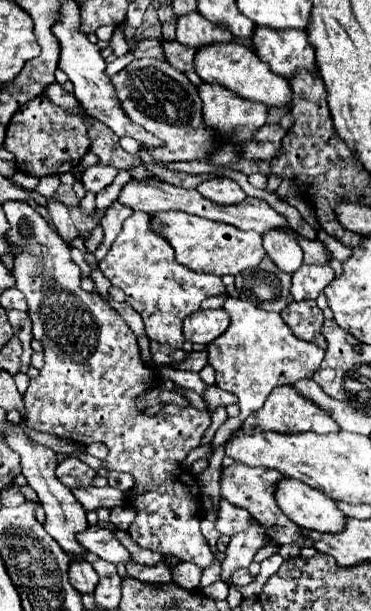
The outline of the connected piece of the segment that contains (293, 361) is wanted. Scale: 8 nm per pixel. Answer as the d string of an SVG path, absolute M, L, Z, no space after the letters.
M234 297L226 299L224 309L232 321L228 331L208 345L208 363L216 371L216 385L238 397L240 419L244 421L264 405L274 387L310 379L324 359L324 349L310 341L296 339L280 313L266 313Z

